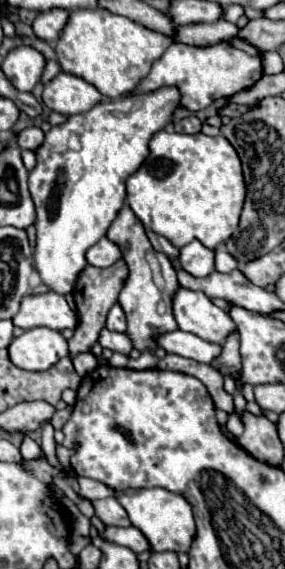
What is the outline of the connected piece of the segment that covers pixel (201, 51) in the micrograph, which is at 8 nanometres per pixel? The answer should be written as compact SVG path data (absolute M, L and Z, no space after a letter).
M232 38L214 46L186 46L172 44L156 64L152 64L152 72L138 84L140 90L156 90L162 86L176 84L182 94L182 106L188 110L202 110L210 106L214 100L230 98L236 92L250 88L262 78L262 54L250 44L244 44L240 38Z

